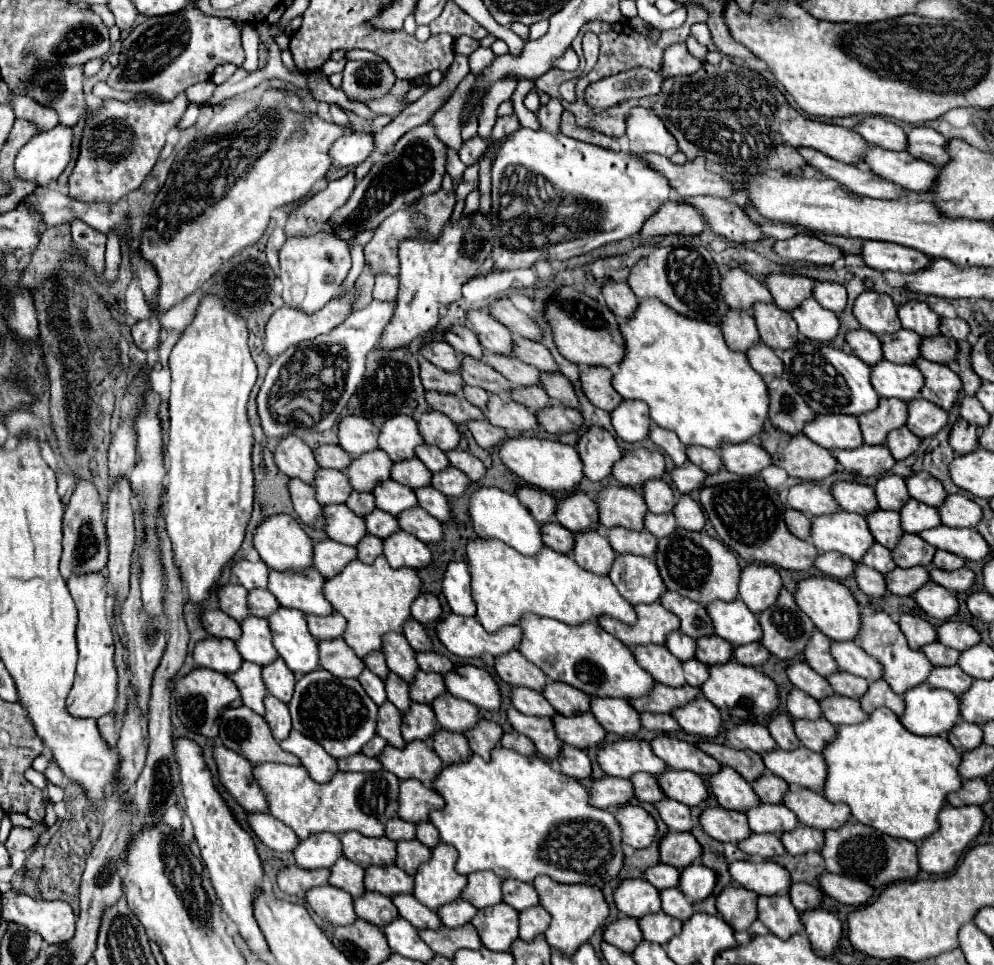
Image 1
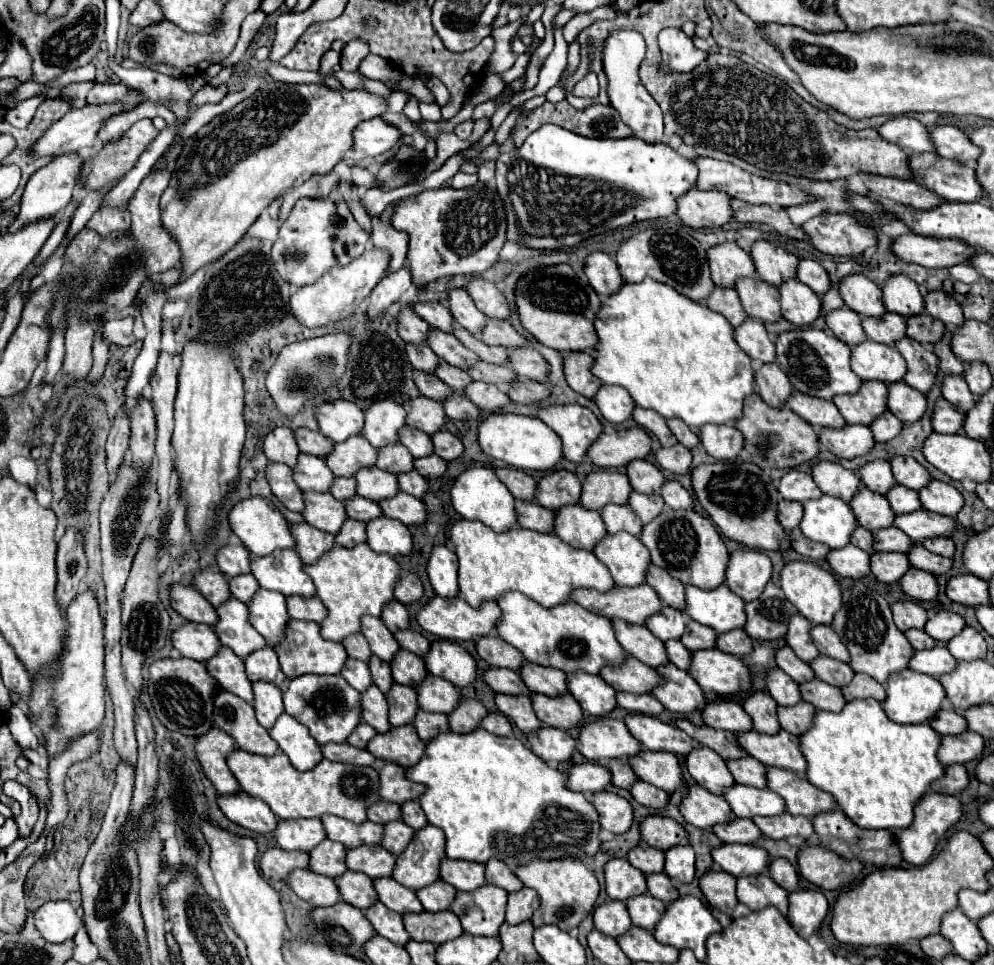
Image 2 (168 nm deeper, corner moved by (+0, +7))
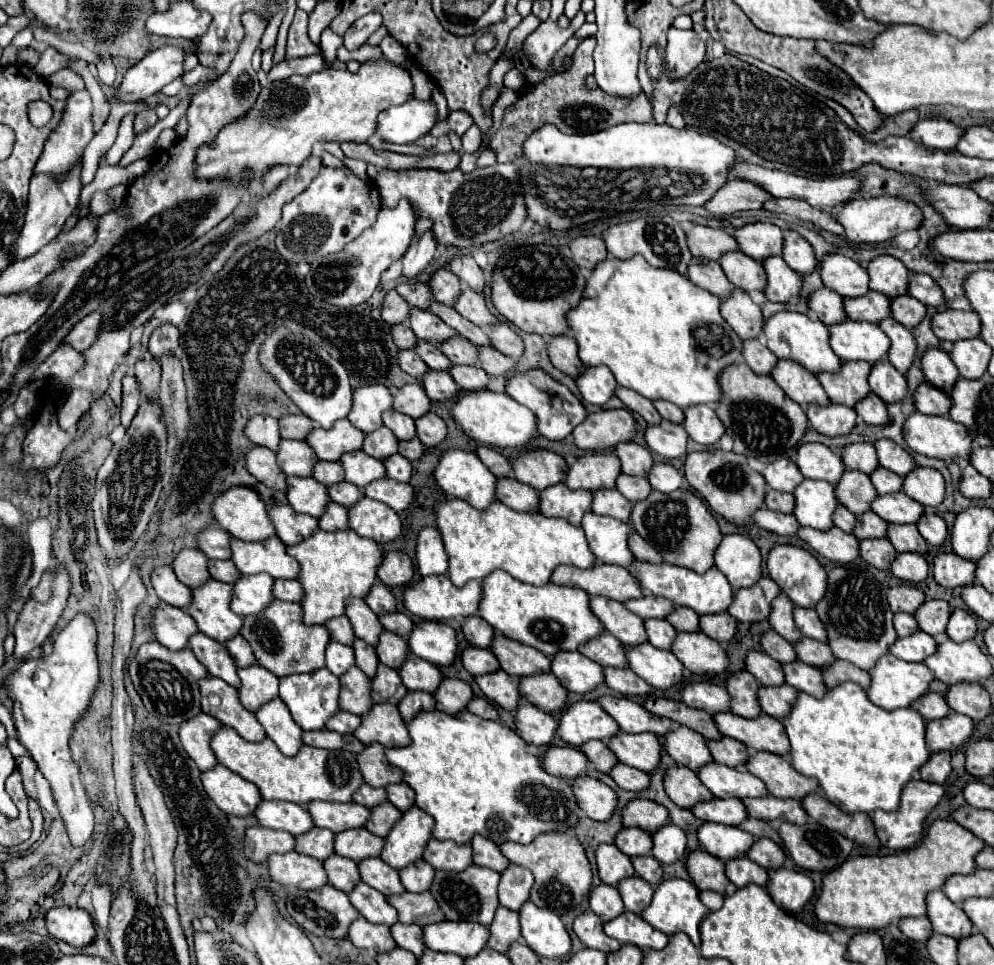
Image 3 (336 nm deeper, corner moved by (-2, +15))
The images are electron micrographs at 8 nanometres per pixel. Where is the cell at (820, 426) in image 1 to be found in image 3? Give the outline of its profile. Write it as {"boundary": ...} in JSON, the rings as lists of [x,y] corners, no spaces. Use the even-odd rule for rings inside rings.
{"boundary":[[[778,359],[778,363],[770,371],[770,377],[782,387],[782,391],[792,401],[796,401],[802,407],[810,403],[818,403],[818,405],[830,403],[822,385],[818,385],[818,379],[810,371],[802,369],[802,365],[790,359]]]}

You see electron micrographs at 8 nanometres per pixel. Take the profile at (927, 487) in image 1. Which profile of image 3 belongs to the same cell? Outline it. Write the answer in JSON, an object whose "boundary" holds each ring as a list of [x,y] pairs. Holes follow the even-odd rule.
{"boundary":[[[878,439],[878,441],[874,441],[874,449],[878,453],[878,463],[884,469],[890,469],[890,471],[898,473],[900,477],[910,473],[910,469],[914,467],[914,459],[900,445],[896,445],[890,439]]]}

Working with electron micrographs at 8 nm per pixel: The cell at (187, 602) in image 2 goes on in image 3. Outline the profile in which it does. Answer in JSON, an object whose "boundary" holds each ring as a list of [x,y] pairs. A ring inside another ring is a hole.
{"boundary":[[[170,565],[154,567],[150,573],[150,581],[160,601],[174,605],[174,607],[182,607],[182,609],[190,603],[190,589],[176,581]]]}

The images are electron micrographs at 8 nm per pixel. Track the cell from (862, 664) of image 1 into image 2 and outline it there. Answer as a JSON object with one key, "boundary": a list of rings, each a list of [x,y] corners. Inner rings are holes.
{"boundary":[[[814,625],[814,629],[812,629],[812,641],[814,641],[814,645],[818,647],[818,651],[822,655],[838,659],[842,663],[850,661],[846,645],[840,641],[840,637],[836,635],[836,631],[832,631],[832,627],[828,627],[828,625]]]}

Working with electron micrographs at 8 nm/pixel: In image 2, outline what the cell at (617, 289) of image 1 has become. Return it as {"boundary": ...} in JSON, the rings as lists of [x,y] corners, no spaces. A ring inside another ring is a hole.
{"boundary":[[[596,251],[586,259],[584,273],[586,273],[590,285],[596,289],[596,293],[602,299],[614,295],[624,285],[624,279],[620,275],[616,261],[602,251]]]}

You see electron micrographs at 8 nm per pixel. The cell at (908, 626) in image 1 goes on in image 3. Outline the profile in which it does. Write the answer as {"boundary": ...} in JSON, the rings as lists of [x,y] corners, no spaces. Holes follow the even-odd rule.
{"boundary":[[[894,585],[888,589],[888,603],[892,613],[914,613],[924,603],[924,593],[914,585]]]}

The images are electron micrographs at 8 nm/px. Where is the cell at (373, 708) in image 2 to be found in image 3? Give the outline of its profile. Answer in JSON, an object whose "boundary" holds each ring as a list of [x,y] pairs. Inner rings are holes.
{"boundary":[[[350,667],[344,675],[340,675],[340,697],[338,707],[348,713],[362,715],[372,705],[370,701],[370,679],[358,669]]]}

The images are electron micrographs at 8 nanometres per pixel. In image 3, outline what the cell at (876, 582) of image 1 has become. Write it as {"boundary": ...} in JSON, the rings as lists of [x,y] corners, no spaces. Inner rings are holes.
{"boundary":[[[800,527],[796,537],[834,563],[844,565],[858,557],[858,539],[852,533],[842,533],[838,527],[830,527],[828,531]]]}

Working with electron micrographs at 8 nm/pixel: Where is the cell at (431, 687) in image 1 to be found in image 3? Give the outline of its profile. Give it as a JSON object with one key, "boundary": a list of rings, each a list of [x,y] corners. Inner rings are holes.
{"boundary":[[[382,631],[380,633],[380,639],[378,643],[374,645],[376,649],[376,655],[378,655],[378,661],[388,665],[388,667],[394,667],[398,669],[408,653],[408,645],[402,637],[398,637],[396,633],[390,633],[390,631]]]}

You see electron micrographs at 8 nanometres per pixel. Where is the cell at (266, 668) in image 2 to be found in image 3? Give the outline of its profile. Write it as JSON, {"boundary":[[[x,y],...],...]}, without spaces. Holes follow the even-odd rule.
{"boundary":[[[234,635],[232,639],[228,639],[224,643],[224,647],[230,653],[230,657],[234,659],[236,667],[248,667],[248,665],[256,663],[254,655],[250,653],[250,645],[246,645],[246,641],[242,641],[242,635]]]}

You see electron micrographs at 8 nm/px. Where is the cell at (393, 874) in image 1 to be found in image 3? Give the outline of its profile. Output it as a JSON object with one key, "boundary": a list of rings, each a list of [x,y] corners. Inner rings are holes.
{"boundary":[[[364,827],[340,831],[334,835],[334,853],[358,863],[366,857],[378,857],[382,851],[382,841],[382,837],[366,831]]]}

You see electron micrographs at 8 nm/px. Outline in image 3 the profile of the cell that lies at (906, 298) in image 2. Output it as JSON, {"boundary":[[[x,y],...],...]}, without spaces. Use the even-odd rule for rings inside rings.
{"boundary":[[[878,255],[874,257],[868,267],[870,277],[870,289],[884,293],[886,297],[898,297],[906,295],[906,283],[908,283],[908,269],[902,261],[890,255]]]}

